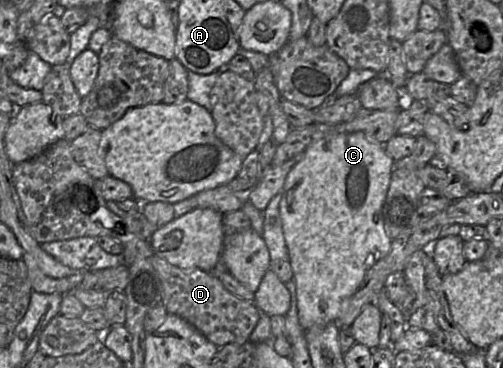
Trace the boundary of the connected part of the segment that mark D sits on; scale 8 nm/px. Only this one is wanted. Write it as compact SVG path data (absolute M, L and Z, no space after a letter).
M155 254L151 262L162 284L162 304L168 314L177 315L190 323L218 348L250 340L260 318L260 311L254 302L230 293L212 273L200 269L182 270Z

